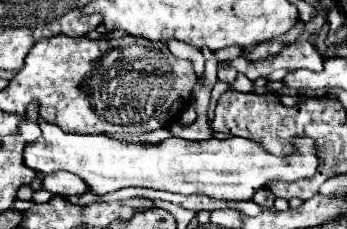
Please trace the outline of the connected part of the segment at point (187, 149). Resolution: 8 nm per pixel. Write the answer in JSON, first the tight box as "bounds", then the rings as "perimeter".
{"bounds":[24,123,318,201],"perimeter":[[[42,123],[42,141],[28,143],[24,149],[24,163],[40,173],[70,171],[78,175],[90,193],[104,195],[110,191],[120,191],[124,187],[150,187],[172,193],[200,193],[224,201],[248,201],[252,193],[266,187],[272,179],[296,181],[302,177],[312,177],[318,167],[312,141],[308,137],[296,139],[296,155],[276,157],[256,145],[254,141],[232,137],[226,141],[188,141],[170,137],[160,143],[128,143],[108,135],[82,135],[64,133],[52,123]]]}

